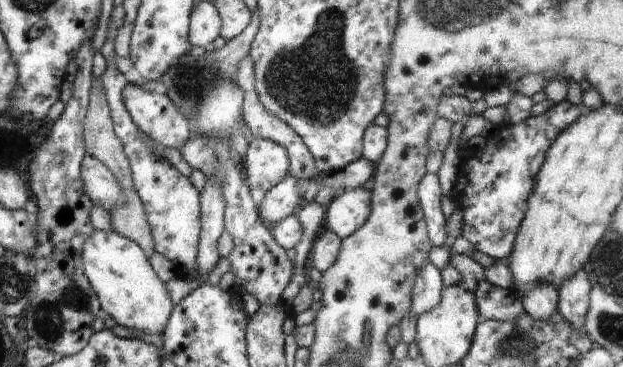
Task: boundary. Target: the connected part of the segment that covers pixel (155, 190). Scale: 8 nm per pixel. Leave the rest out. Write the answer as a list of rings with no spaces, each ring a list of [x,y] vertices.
[[[108,65],[100,79],[110,105],[115,132],[125,145],[125,153],[130,159],[134,187],[145,205],[146,216],[153,229],[154,250],[171,260],[178,275],[189,278],[196,270],[198,242],[201,238],[201,192],[167,160],[161,161],[146,143],[147,138],[140,136],[134,119],[122,101],[122,92],[128,86],[124,74]]]

